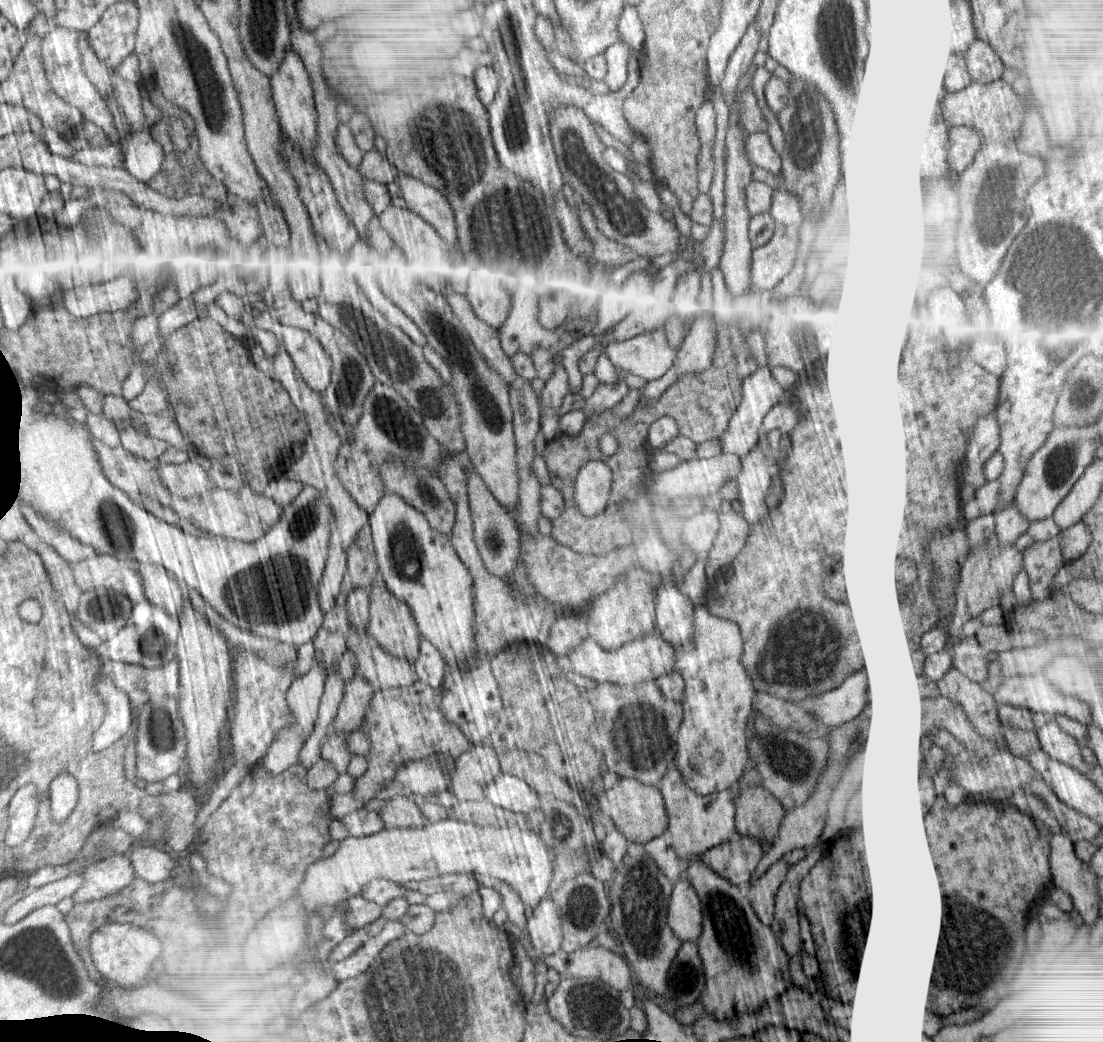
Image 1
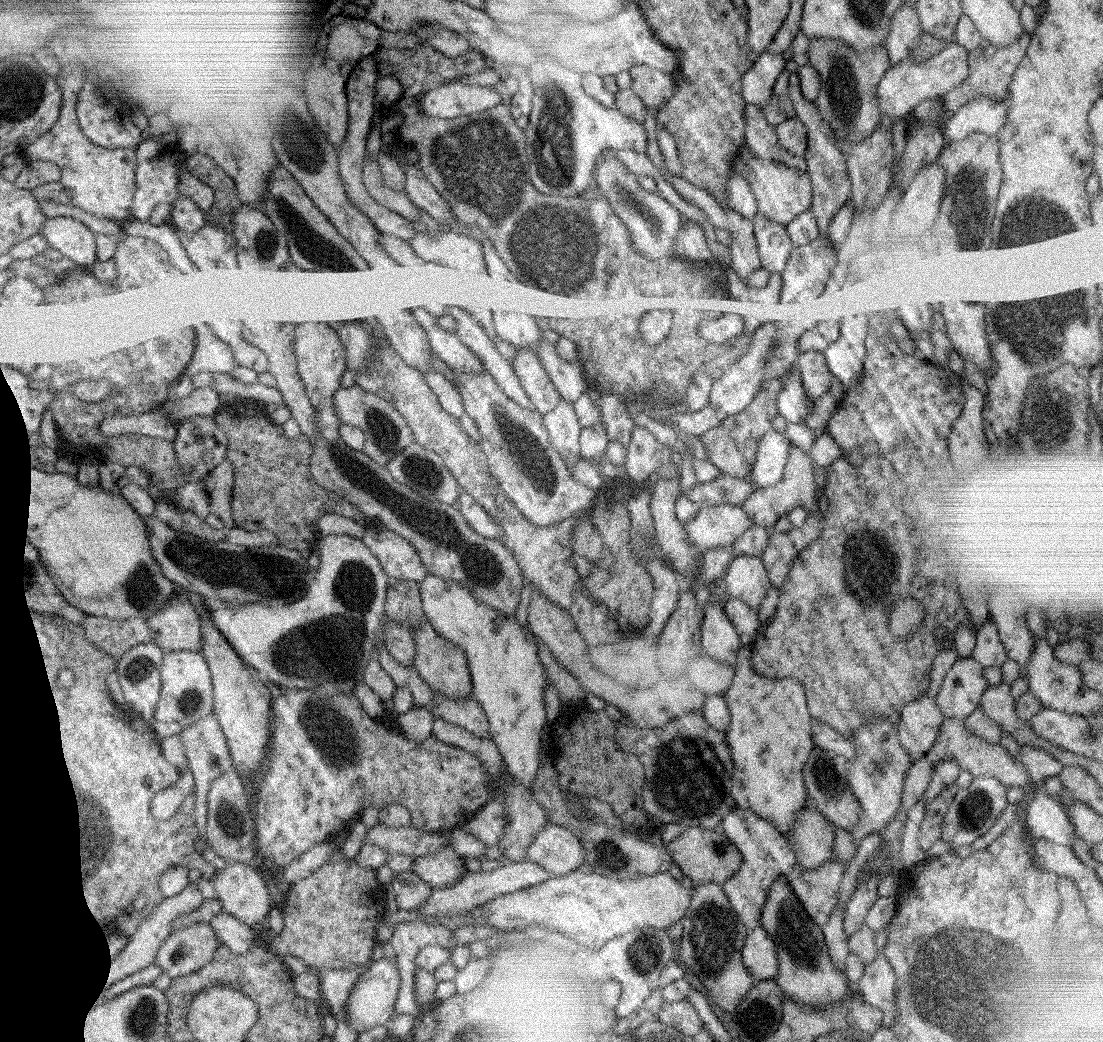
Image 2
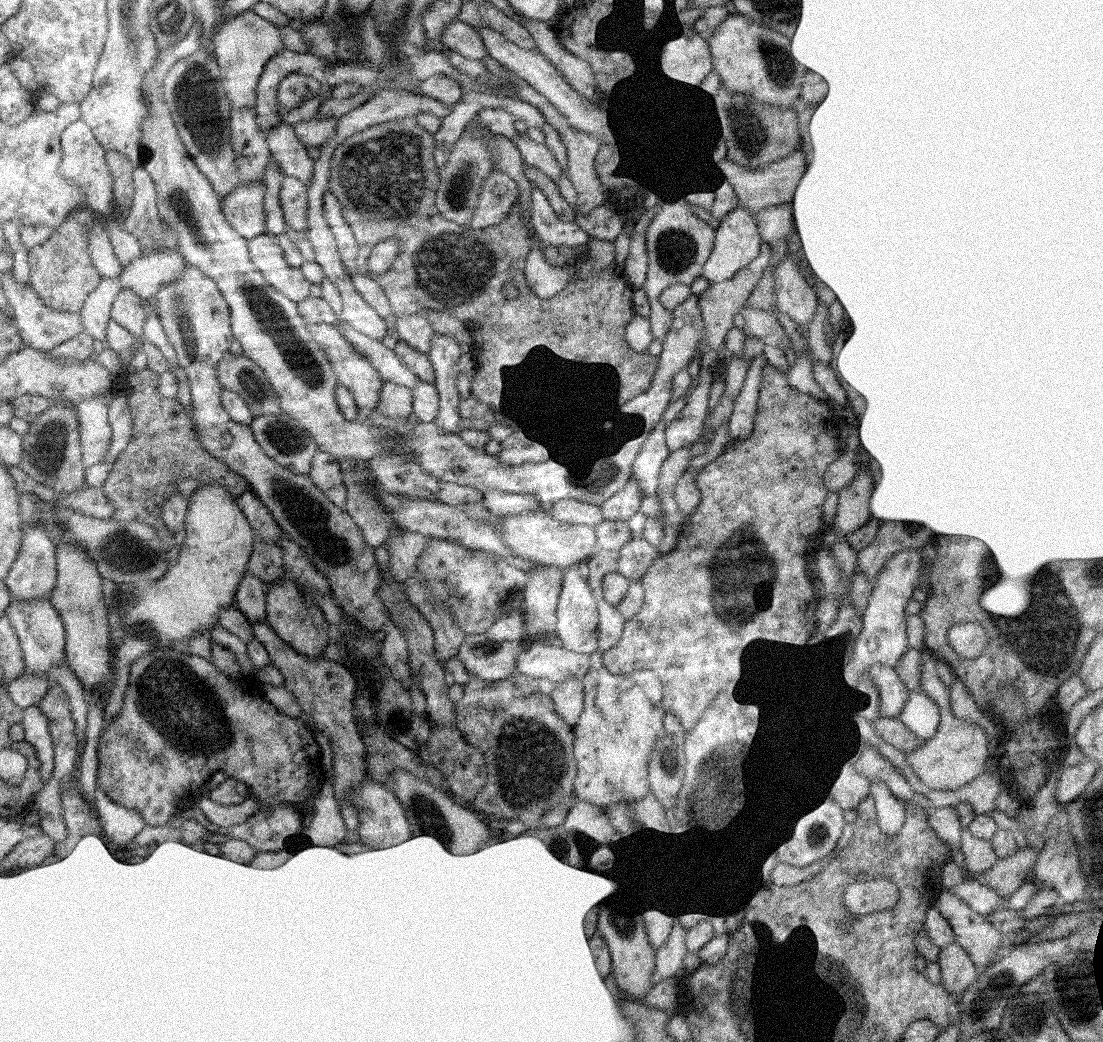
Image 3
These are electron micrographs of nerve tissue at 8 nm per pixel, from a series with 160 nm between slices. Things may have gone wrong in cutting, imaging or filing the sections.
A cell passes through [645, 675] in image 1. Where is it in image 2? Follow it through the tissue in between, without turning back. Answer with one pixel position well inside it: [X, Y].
[649, 709]

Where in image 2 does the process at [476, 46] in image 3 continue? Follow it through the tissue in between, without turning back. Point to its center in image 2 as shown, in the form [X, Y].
[506, 7]

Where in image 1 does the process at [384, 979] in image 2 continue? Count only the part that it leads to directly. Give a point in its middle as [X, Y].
[280, 937]

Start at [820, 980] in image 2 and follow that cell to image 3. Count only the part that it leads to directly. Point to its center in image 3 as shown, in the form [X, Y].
[621, 925]

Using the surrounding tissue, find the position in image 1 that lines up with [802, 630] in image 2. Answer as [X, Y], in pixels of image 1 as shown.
[747, 580]

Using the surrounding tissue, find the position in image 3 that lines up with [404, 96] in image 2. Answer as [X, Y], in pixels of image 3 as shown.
[324, 105]

